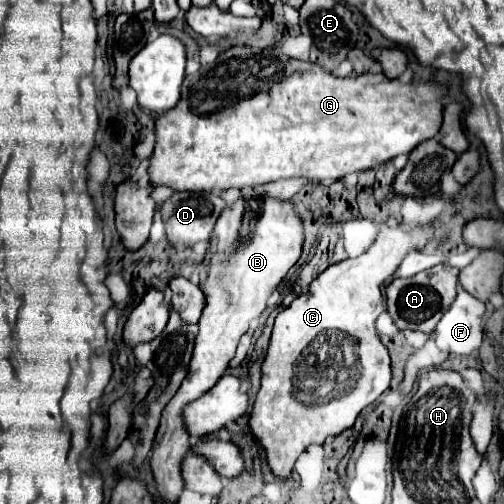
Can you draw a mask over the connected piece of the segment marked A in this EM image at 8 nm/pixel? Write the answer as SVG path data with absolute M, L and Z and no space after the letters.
M435 265L409 279L393 279L393 283L387 287L387 305L395 325L399 329L431 333L457 295L455 293L457 275L459 275L459 269L451 265Z

